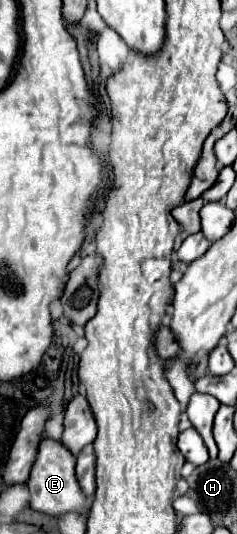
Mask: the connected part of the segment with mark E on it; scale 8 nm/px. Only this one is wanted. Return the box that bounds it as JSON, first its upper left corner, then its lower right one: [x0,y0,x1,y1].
[29,438,89,516]

